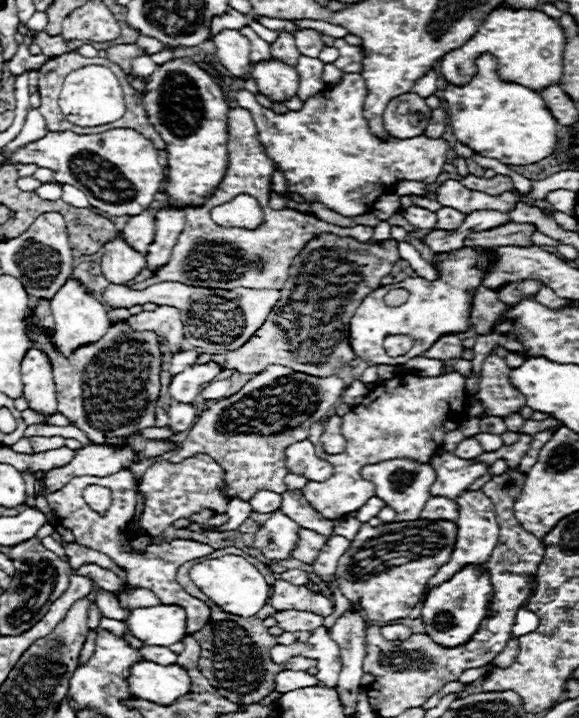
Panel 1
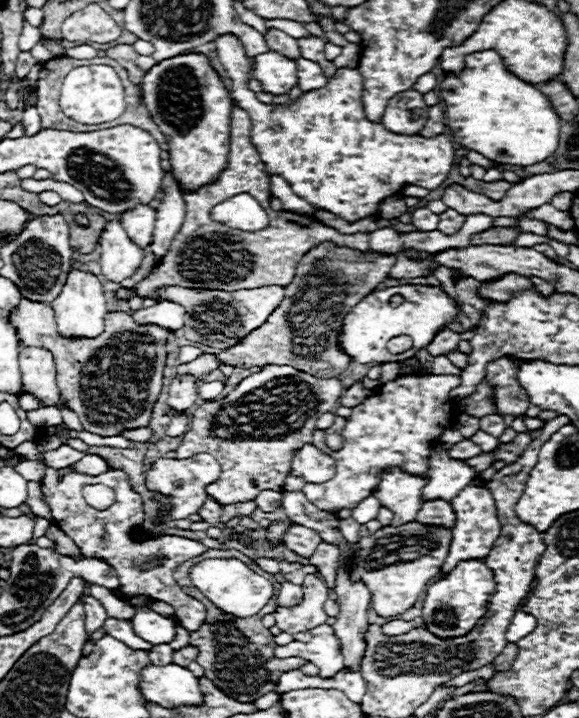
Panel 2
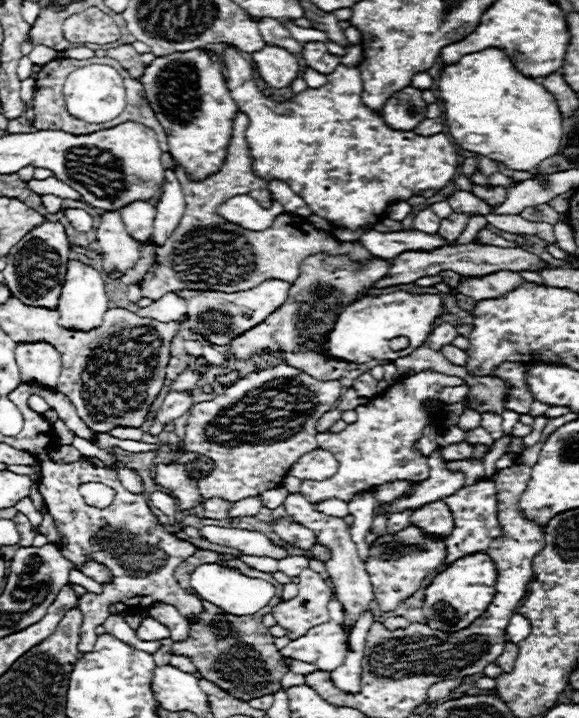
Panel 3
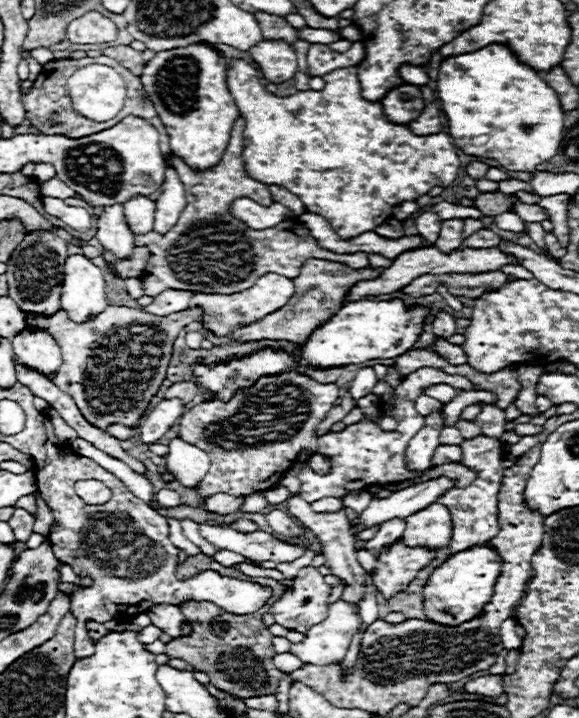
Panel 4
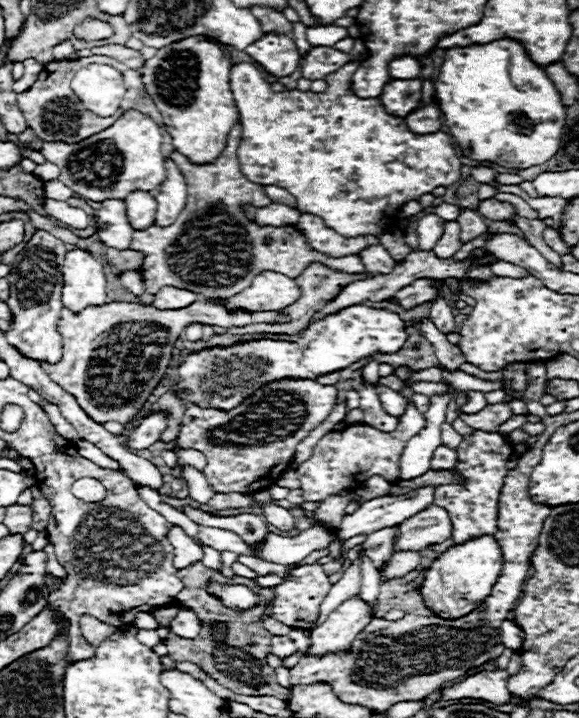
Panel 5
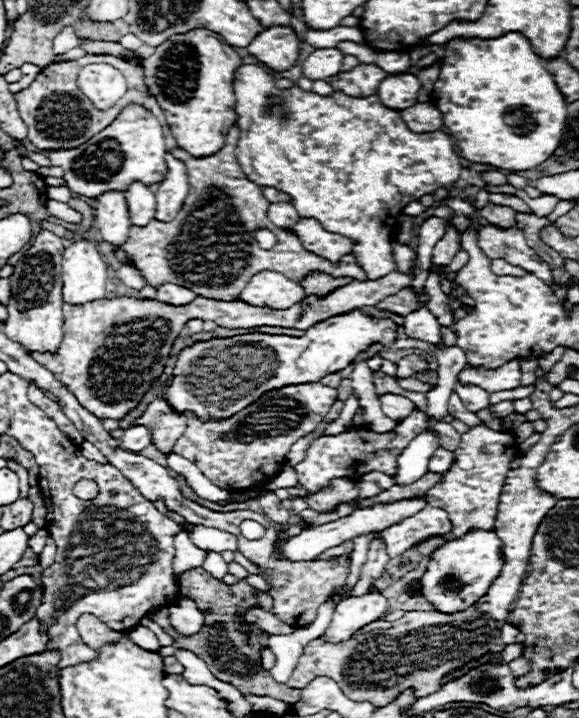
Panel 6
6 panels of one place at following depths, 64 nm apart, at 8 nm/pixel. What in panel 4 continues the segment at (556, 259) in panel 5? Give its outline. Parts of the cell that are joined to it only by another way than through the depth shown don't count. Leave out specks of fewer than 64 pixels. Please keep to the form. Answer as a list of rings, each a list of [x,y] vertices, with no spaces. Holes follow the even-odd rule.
[[[526,222],[526,232],[530,234],[530,238],[540,246],[544,248],[544,230],[538,222]]]

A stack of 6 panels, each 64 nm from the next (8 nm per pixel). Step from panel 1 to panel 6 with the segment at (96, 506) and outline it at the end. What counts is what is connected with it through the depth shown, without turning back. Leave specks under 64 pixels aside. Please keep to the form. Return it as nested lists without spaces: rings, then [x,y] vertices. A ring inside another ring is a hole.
[[[80,480],[74,484],[74,494],[82,500],[92,500],[98,496],[98,486],[94,480]]]

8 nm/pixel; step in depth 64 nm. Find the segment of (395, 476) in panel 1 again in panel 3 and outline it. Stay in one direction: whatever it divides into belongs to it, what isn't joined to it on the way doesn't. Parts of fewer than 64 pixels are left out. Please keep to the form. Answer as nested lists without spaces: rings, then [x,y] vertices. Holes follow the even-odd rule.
[[[392,480],[392,482],[386,482],[386,484],[380,484],[378,488],[374,488],[374,498],[380,502],[380,504],[388,504],[388,502],[394,502],[396,498],[404,496],[408,490],[412,490],[414,482],[410,480]],[[404,510],[404,512],[392,514],[390,520],[388,520],[388,526],[386,526],[386,532],[398,532],[398,530],[406,528],[406,524],[410,524],[412,512],[414,512],[414,510]]]

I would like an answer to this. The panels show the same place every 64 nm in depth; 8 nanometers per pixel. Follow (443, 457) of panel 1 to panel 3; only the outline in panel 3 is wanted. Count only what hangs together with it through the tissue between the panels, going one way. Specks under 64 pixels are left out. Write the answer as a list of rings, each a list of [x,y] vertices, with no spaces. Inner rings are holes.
[[[434,450],[428,458],[430,466],[430,478],[416,484],[414,494],[406,496],[402,500],[396,500],[394,504],[380,506],[380,510],[386,510],[390,514],[402,512],[402,508],[420,508],[422,504],[430,504],[434,500],[442,500],[446,496],[452,496],[456,490],[464,486],[464,472],[452,472],[446,468],[446,460],[440,456],[438,450]]]

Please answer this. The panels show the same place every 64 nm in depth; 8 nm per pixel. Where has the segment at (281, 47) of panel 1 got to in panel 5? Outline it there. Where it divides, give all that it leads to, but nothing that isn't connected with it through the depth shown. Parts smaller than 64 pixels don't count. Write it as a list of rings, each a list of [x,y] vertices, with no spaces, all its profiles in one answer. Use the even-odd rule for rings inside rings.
[[[252,8],[252,12],[258,18],[264,34],[292,34],[292,24],[284,18],[282,12],[274,12],[272,8]]]

